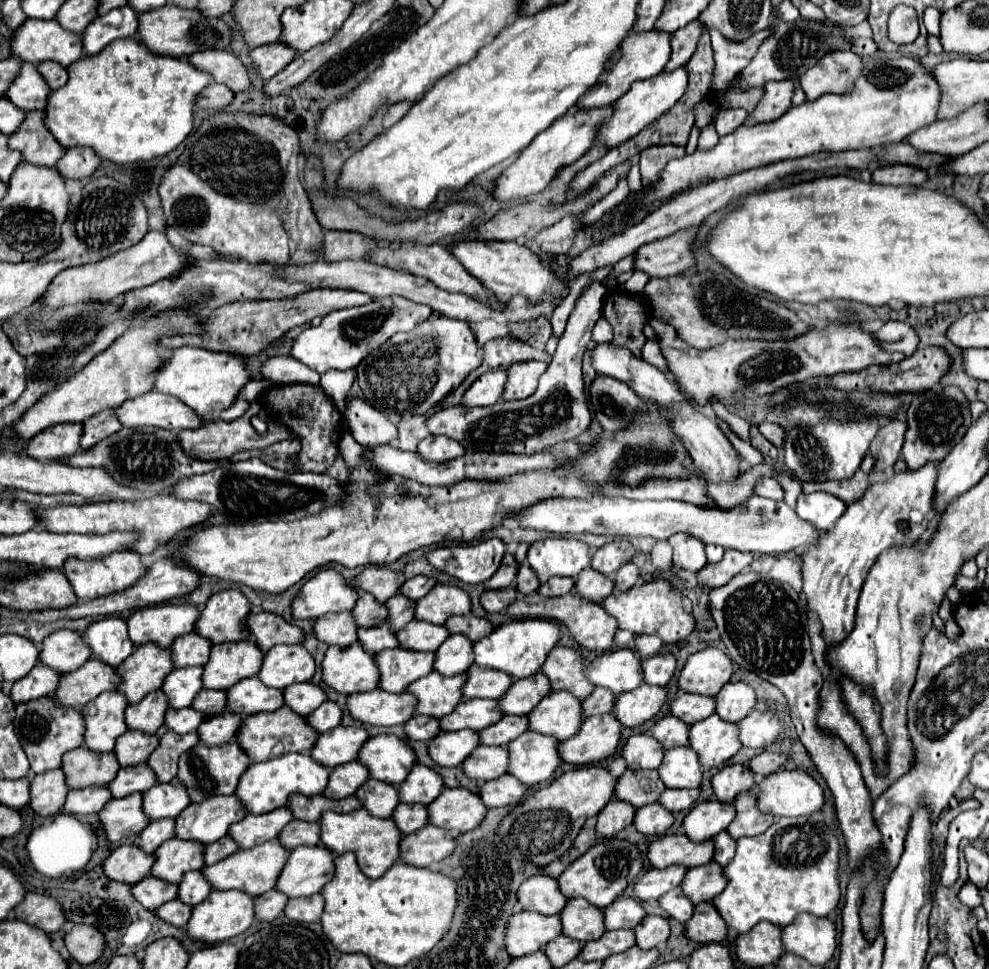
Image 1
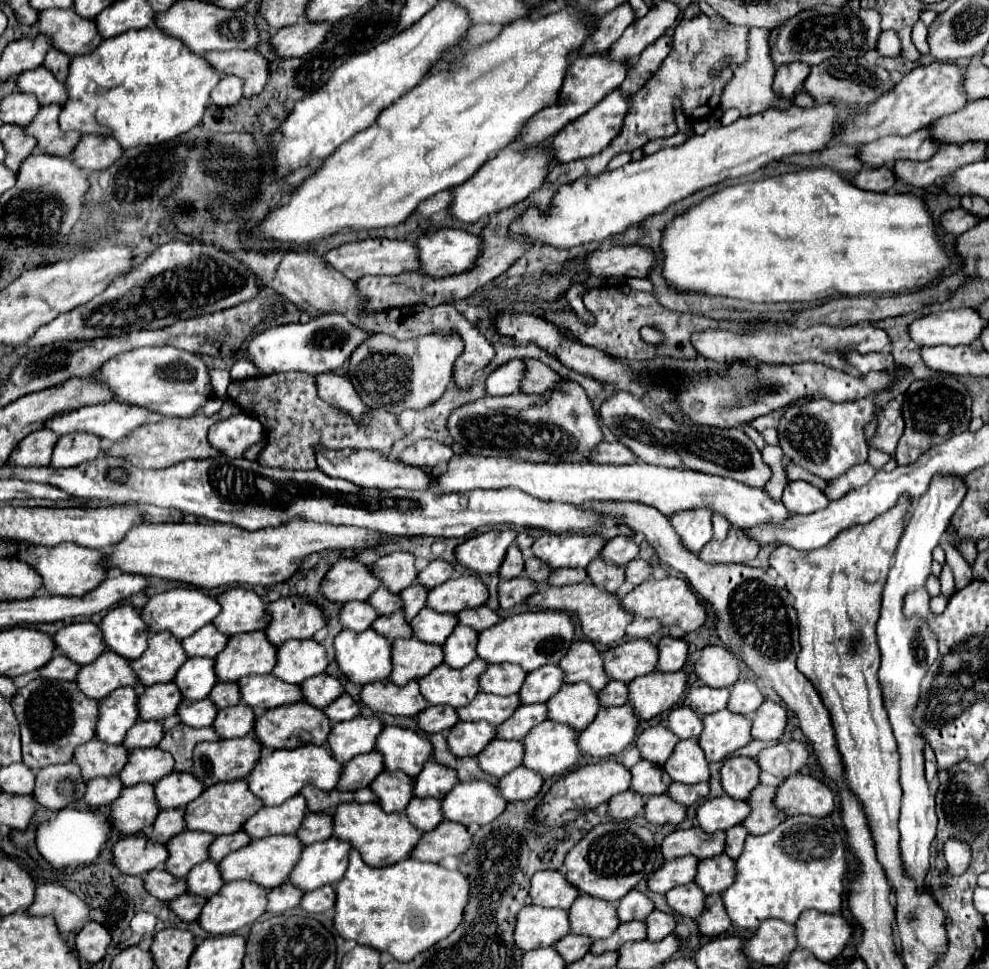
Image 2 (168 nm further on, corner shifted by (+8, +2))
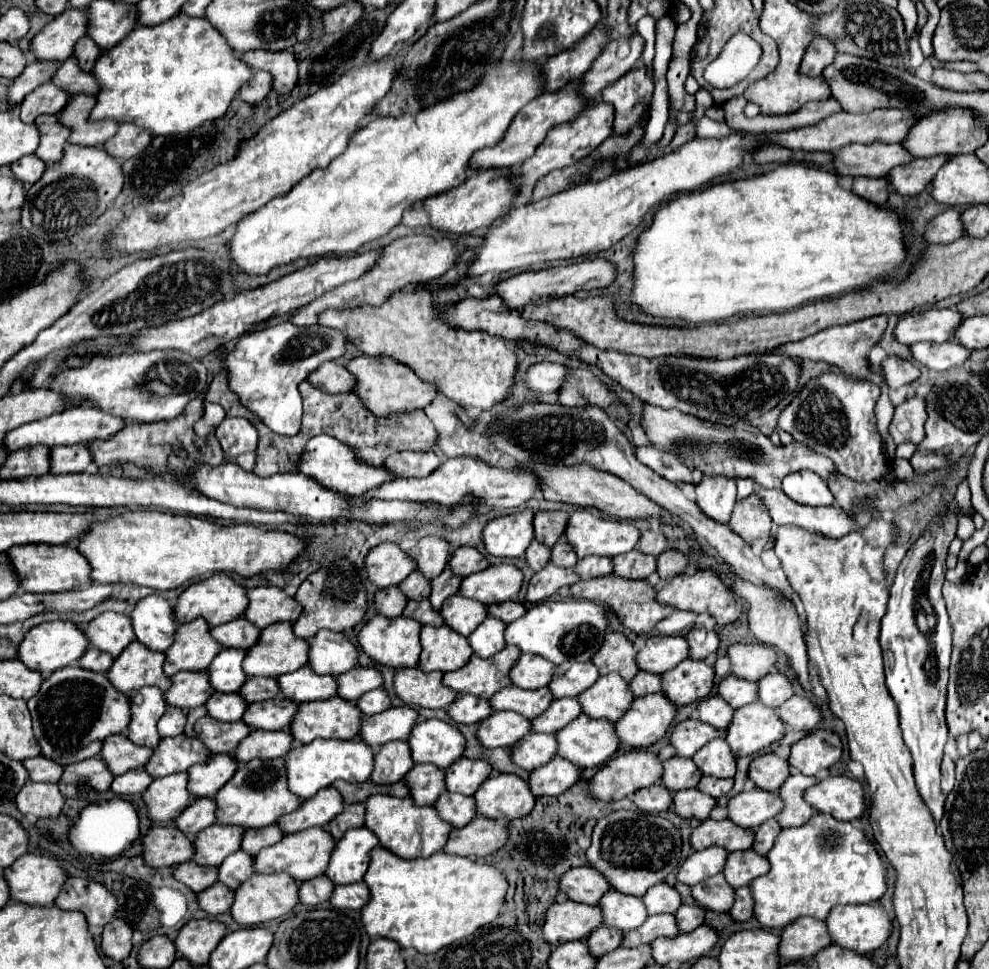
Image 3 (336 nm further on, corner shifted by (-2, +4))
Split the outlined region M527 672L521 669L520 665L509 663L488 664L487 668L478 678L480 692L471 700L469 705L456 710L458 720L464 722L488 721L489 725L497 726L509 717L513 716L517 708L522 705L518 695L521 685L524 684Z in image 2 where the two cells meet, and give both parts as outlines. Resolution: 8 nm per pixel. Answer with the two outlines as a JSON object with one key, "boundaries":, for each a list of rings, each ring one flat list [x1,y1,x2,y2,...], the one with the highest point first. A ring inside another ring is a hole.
{"boundaries":[[[509,663,488,664,478,678,478,687,482,693,508,696,518,694,524,684,527,672,520,665]],[[479,692,469,705,458,708,456,712,460,721,488,721,489,725,497,726,509,720,521,705,518,694,500,696]]]}

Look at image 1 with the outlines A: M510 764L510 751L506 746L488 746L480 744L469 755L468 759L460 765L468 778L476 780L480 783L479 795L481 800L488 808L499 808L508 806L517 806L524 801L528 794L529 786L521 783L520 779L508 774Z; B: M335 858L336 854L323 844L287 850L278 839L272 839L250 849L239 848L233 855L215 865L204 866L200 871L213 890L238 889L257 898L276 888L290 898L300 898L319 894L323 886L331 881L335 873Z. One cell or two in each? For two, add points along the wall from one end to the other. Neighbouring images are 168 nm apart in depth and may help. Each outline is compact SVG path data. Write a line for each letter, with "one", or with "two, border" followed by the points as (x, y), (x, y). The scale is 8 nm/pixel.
A: two, border (507, 774), (505, 773), (500, 777), (480, 783)
B: two, border (290, 850), (276, 880), (276, 887)

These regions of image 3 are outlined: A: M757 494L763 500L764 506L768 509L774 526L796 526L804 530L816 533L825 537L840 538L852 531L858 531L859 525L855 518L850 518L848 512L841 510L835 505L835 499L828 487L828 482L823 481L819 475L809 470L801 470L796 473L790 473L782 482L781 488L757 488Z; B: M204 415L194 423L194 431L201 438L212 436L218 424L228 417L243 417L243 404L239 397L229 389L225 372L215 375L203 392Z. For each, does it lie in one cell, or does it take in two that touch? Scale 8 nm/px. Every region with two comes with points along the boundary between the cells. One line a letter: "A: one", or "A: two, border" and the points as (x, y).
A: two, border (781, 488), (790, 498), (802, 504), (810, 506), (834, 505)
B: two, border (204, 402), (218, 404), (228, 415)

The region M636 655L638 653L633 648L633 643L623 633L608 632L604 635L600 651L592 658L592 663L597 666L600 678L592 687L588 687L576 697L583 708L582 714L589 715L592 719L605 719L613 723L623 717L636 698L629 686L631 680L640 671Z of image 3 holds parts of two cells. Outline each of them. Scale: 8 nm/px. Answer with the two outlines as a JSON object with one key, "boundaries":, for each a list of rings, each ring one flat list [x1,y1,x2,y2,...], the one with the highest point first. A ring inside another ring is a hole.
{"boundaries":[[[608,632,600,651,592,658,592,663,597,666,600,676,608,673,620,673,621,677,631,683,640,671,636,662,637,651,633,643,620,632]],[[620,673,600,676,599,680,576,697,583,708,582,714,592,719,605,719,616,723,631,708,635,694]]]}

